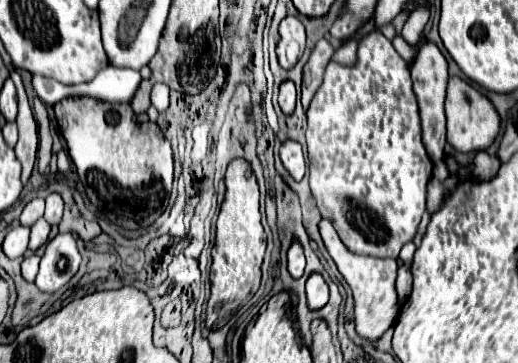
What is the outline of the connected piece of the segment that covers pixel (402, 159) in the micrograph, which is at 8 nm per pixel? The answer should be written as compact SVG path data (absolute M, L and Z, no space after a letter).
M379 31L369 33L361 43L359 43L359 51L357 51L357 65L353 67L345 67L339 63L329 63L325 67L325 79L323 85L317 89L311 107L307 111L307 147L309 147L309 185L313 191L313 197L317 201L317 207L321 211L323 217L331 219L335 231L339 233L343 245L357 255L369 255L369 257L391 257L397 259L399 251L405 243L409 243L413 239L413 235L417 233L417 227L421 223L421 215L425 213L425 187L427 181L431 179L431 171L433 171L433 163L423 147L421 141L421 121L419 121L419 107L417 107L417 99L411 87L411 75L407 69L407 61L403 61L399 57L399 53L393 49L393 43Z

